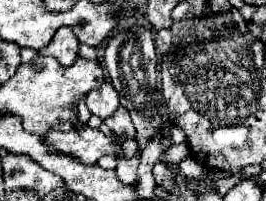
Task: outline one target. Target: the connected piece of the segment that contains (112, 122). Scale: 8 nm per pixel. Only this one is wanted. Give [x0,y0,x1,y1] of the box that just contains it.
[103,107,133,137]

